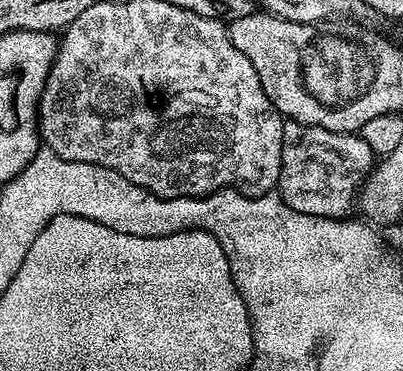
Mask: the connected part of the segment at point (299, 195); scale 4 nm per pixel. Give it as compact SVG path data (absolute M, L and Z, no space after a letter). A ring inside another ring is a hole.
M285 122L278 194L290 209L327 219L344 219L357 202L358 192L373 170L374 156L370 145L366 145L358 133Z

